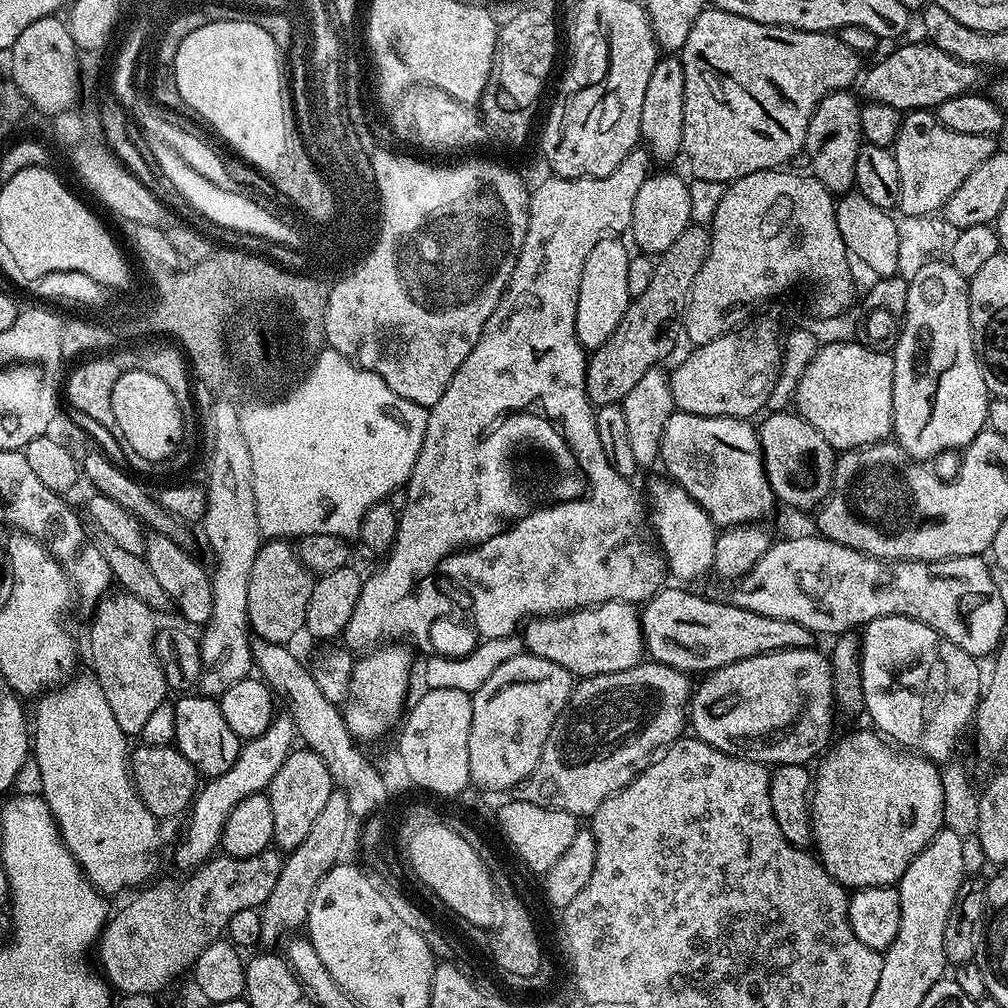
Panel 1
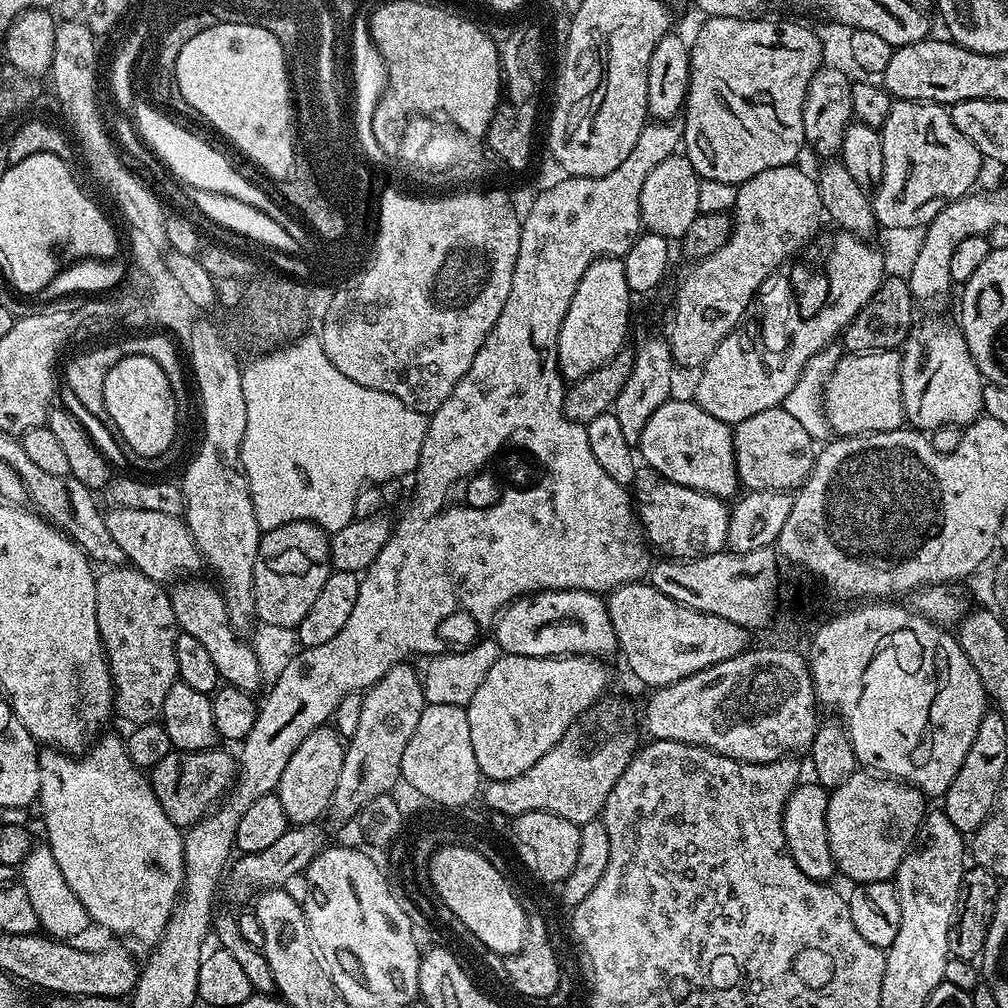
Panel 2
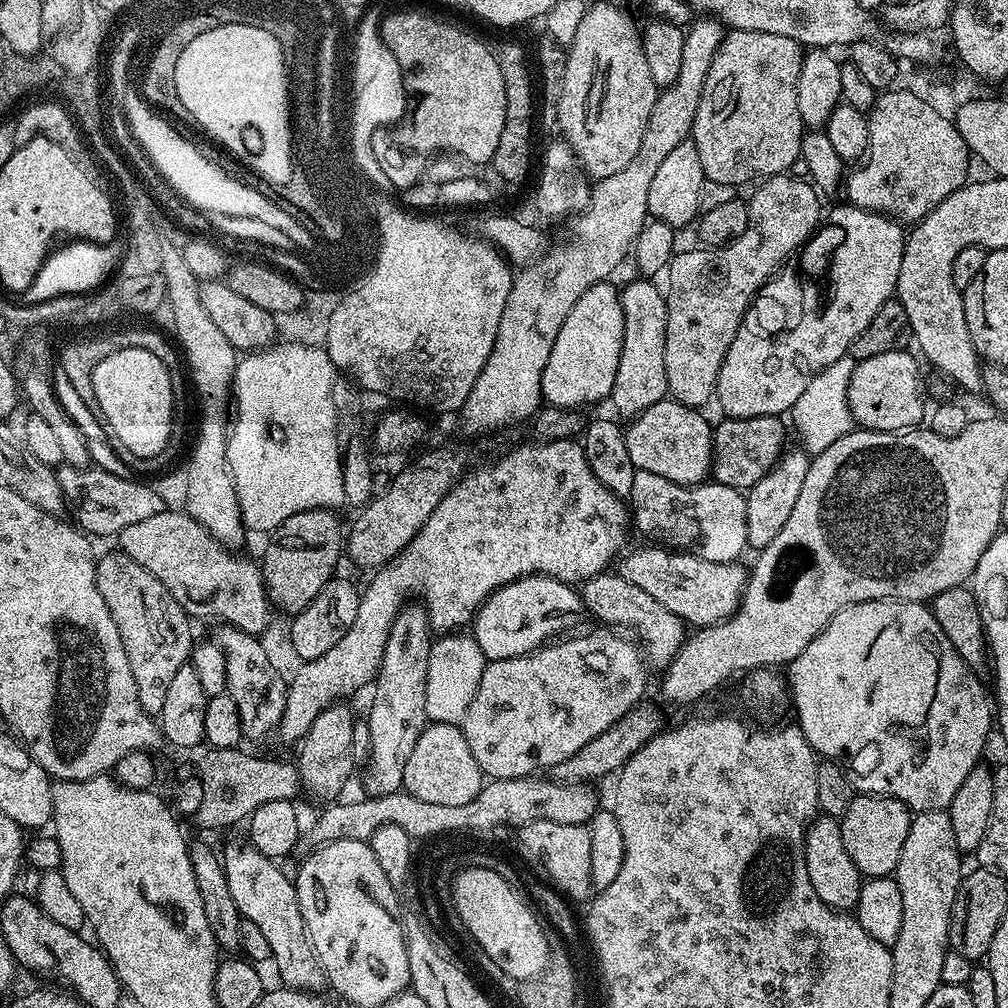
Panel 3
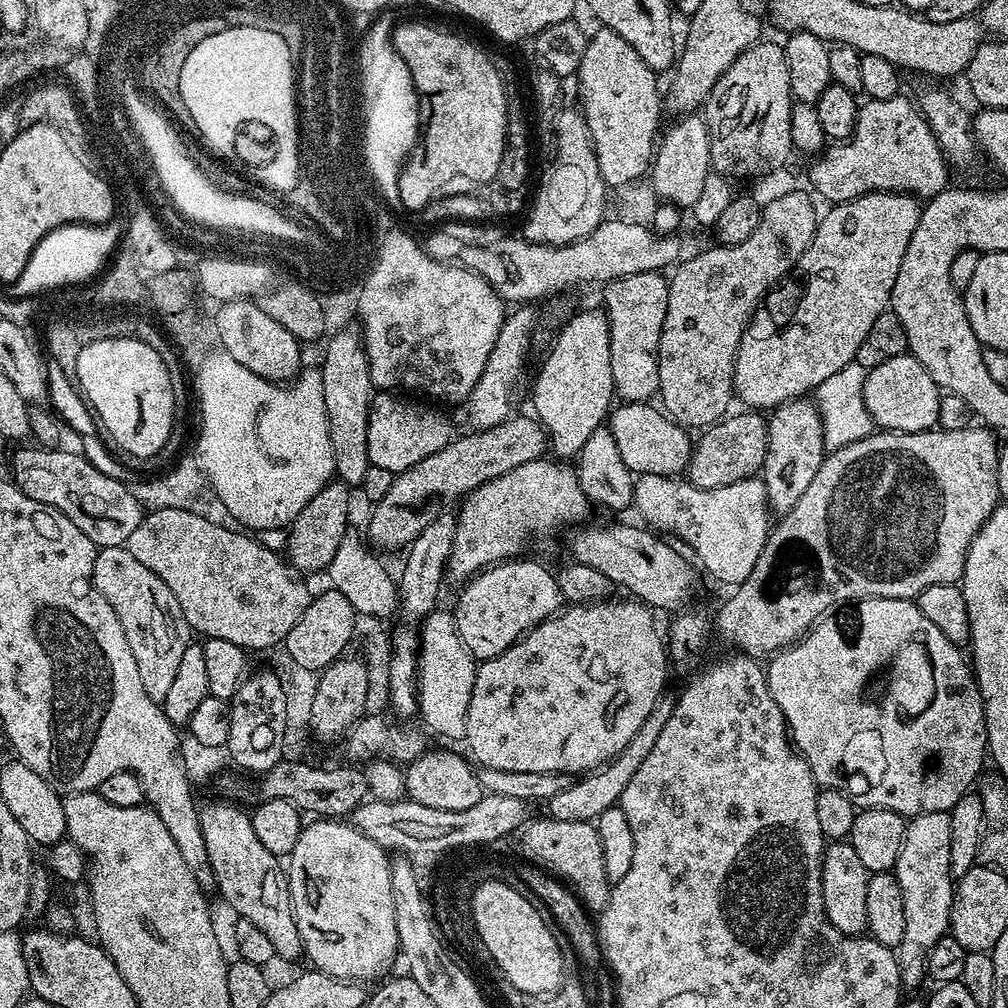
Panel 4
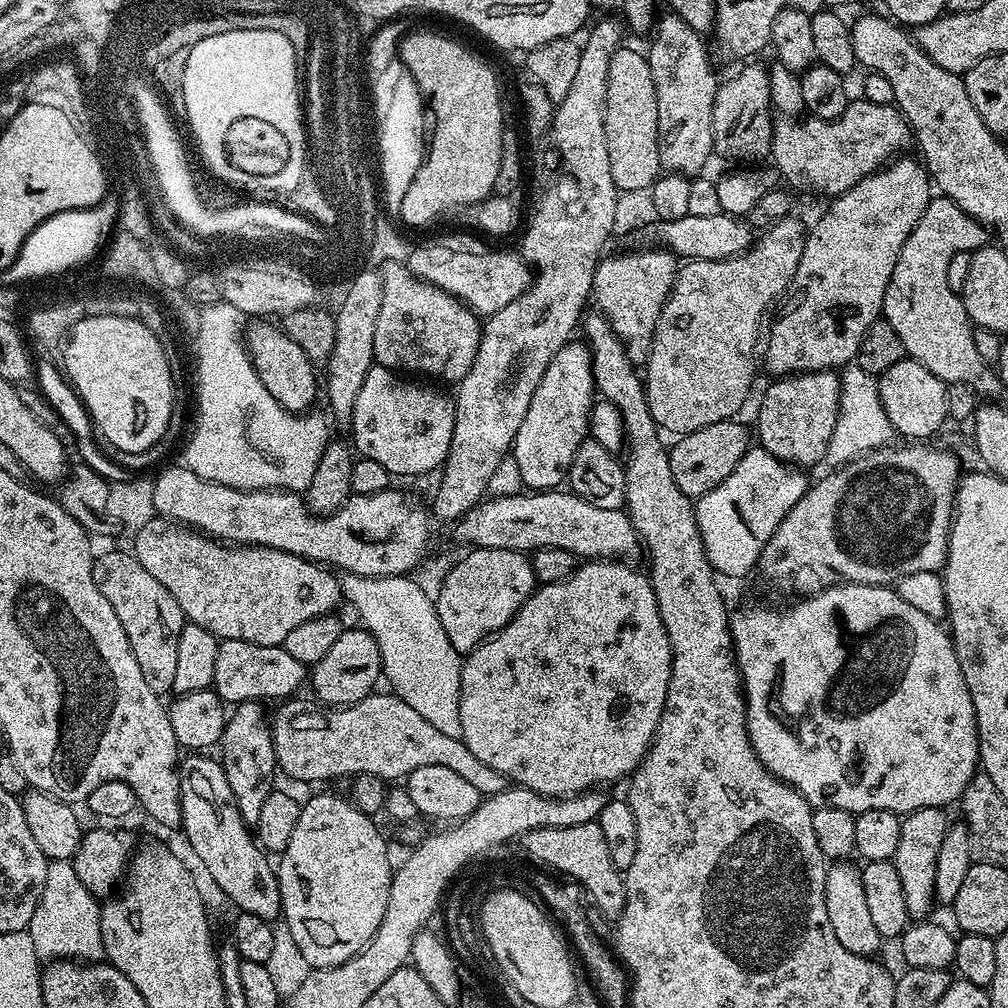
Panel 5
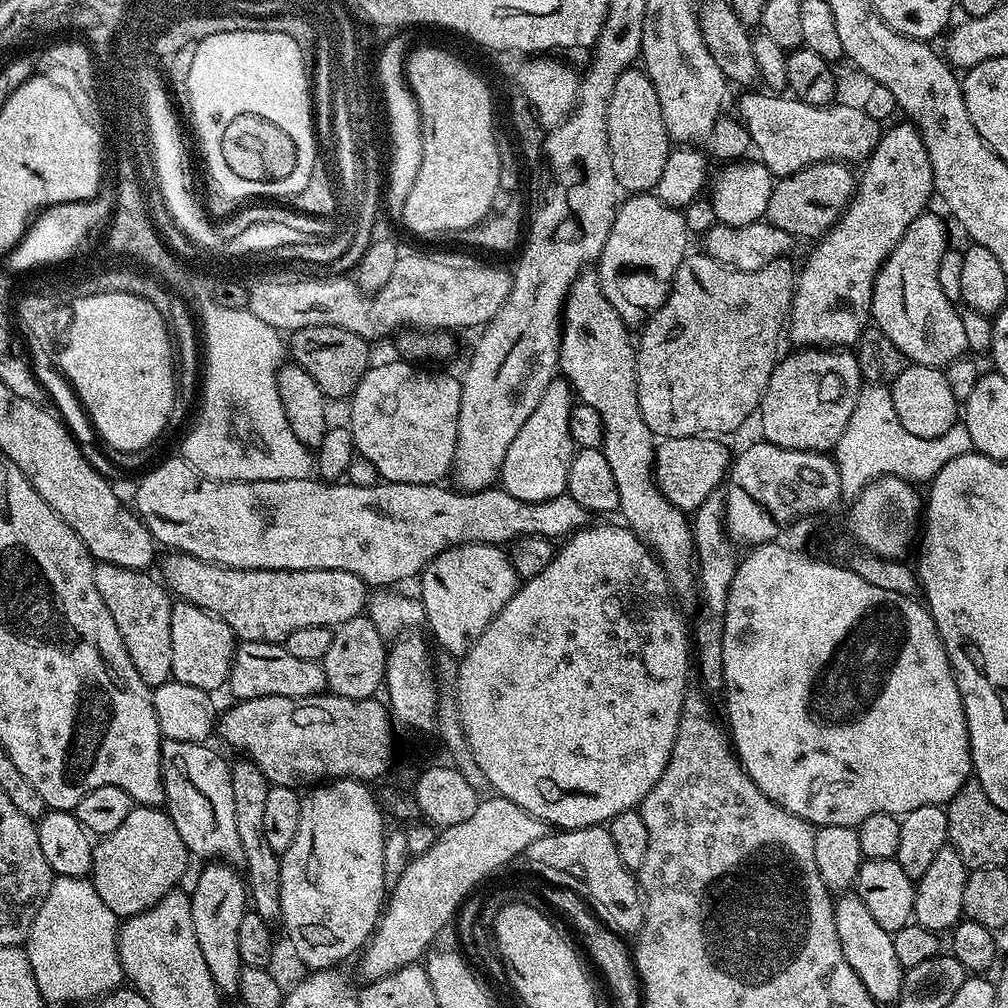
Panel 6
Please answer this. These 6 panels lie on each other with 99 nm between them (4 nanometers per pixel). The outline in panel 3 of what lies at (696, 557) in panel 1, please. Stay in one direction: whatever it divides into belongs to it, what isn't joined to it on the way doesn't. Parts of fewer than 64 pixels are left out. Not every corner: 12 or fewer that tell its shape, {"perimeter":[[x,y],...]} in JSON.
{"perimeter":[[637,470],[635,531],[706,562],[748,548],[745,493]]}

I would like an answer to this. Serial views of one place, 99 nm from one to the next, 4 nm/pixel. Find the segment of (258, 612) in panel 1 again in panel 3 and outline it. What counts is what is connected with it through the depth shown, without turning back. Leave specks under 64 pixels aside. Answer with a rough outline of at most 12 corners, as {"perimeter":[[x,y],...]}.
{"perimeter":[[294,514],[262,559],[269,601],[287,614],[314,602],[342,560],[340,520]]}

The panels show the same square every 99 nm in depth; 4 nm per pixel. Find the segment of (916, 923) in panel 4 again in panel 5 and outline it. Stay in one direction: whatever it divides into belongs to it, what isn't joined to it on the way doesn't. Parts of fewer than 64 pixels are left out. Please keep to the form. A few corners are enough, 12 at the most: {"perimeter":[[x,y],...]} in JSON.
{"perimeter":[[944,808],[900,821],[894,863],[909,917],[936,900],[938,854],[950,827]]}

